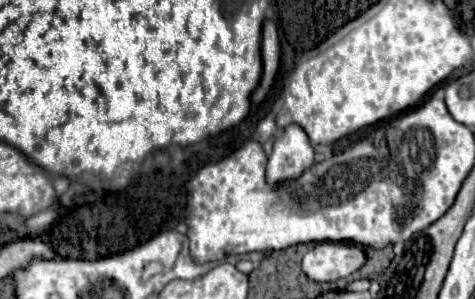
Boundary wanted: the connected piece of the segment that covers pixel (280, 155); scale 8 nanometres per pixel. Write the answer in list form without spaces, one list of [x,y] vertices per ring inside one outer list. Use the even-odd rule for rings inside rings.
[[[296,124],[286,126],[274,142],[274,150],[268,158],[266,180],[270,186],[280,186],[288,180],[298,178],[304,170],[314,164],[314,148]]]

